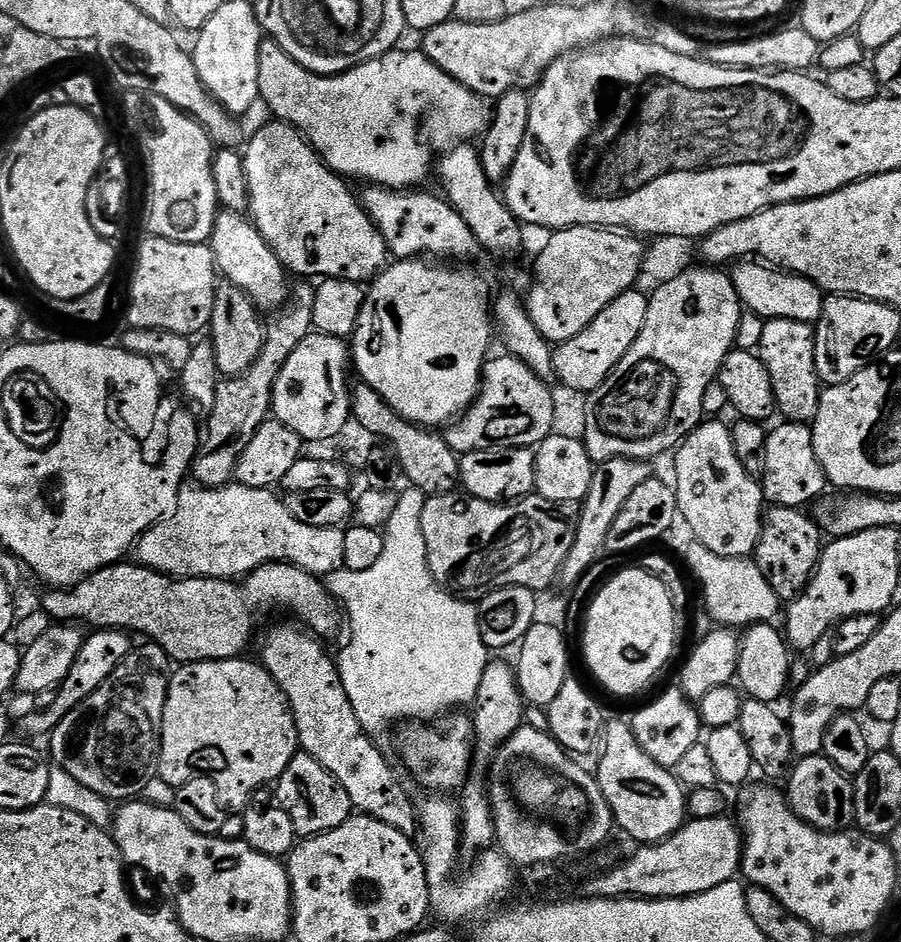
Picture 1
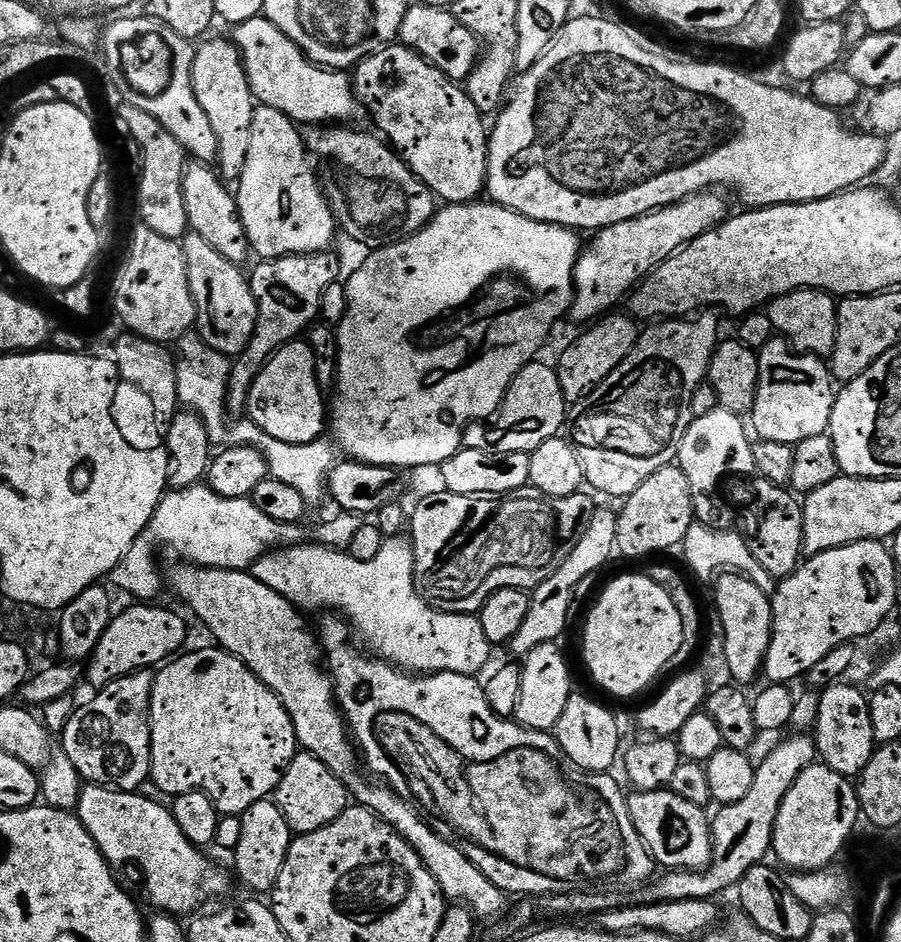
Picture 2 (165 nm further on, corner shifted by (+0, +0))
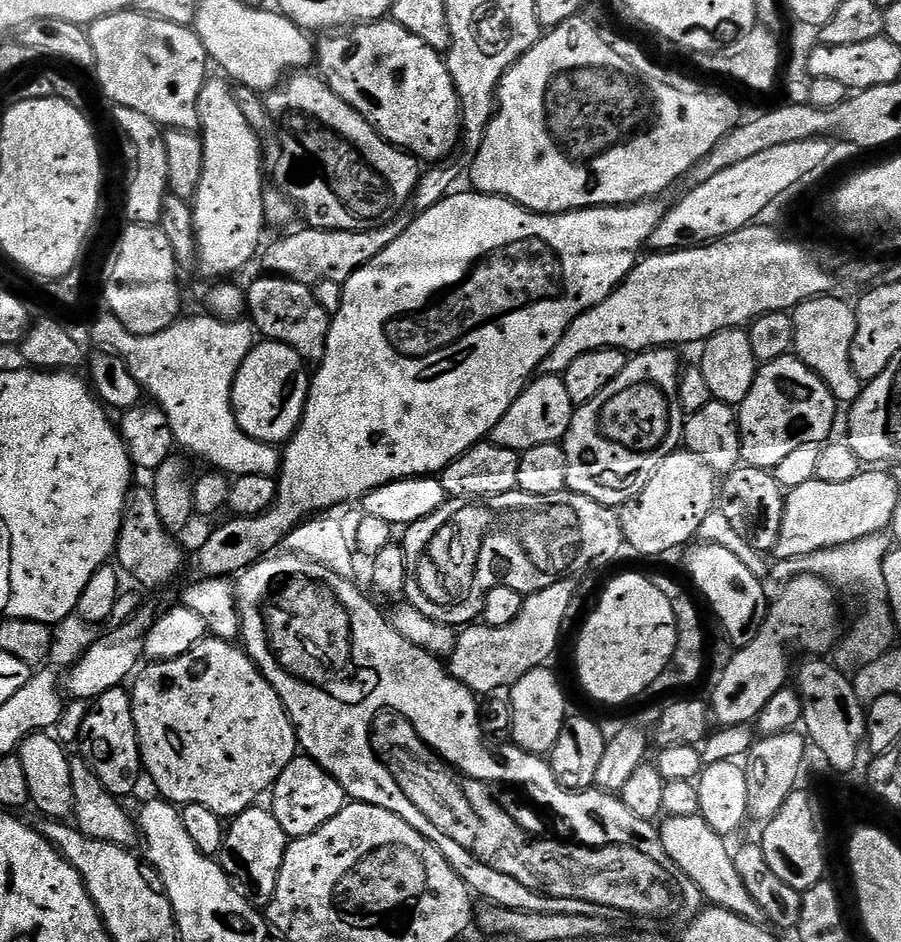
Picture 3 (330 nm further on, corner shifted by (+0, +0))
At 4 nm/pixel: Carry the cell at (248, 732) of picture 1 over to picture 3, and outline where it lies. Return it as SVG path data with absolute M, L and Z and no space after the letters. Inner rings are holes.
M205 638L199 640L186 654L182 654L173 660L157 660L139 669L135 677L136 685L130 688L132 697L132 713L134 714L134 726L136 727L136 740L140 743L140 758L143 771L156 783L156 788L163 799L177 805L197 804L206 806L206 810L214 810L214 814L220 817L235 818L243 814L245 810L253 807L260 795L267 793L275 784L276 780L290 766L290 762L298 755L298 741L296 738L296 727L288 717L283 702L278 694L270 686L270 682L261 674L256 663L248 656L243 647L237 646L230 640L218 640Z

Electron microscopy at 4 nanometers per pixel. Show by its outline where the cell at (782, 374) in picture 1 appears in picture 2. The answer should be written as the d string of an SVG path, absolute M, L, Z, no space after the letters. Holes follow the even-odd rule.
M774 338L759 349L760 369L758 370L758 394L750 413L750 428L759 439L770 442L796 445L806 438L822 436L828 432L828 423L832 417L832 407L836 401L837 389L832 388L834 377L829 365L819 356L810 356L795 351L783 338Z

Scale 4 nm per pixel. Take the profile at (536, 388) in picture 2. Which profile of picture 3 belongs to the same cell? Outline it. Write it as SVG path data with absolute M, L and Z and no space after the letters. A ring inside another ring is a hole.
M547 374L537 375L514 402L514 406L506 410L506 414L492 432L491 439L519 453L534 446L555 444L563 441L567 434L573 411L574 405L570 402L570 394L566 394L563 379Z

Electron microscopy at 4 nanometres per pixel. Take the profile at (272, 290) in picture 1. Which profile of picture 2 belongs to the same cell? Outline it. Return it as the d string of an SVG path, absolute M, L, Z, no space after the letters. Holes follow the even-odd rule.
M192 162L184 169L182 178L182 202L186 202L186 218L191 231L198 233L222 258L238 265L250 256L246 226L240 221L233 189L222 179L219 171L208 162Z

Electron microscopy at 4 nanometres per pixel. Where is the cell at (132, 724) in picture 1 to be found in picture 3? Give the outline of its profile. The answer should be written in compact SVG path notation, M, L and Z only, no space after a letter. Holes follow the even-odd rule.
M123 687L102 694L88 709L86 722L82 722L78 741L79 755L98 774L102 786L117 798L133 795L136 783L142 780L140 743L136 740L136 727L132 713L132 697Z

